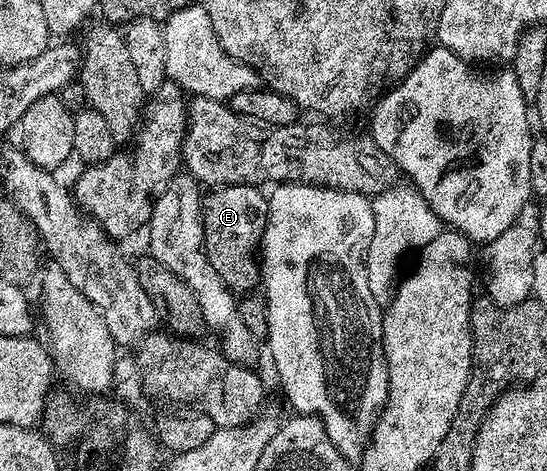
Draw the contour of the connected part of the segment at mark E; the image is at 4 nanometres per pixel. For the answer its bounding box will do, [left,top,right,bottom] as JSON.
[201,183,267,297]

